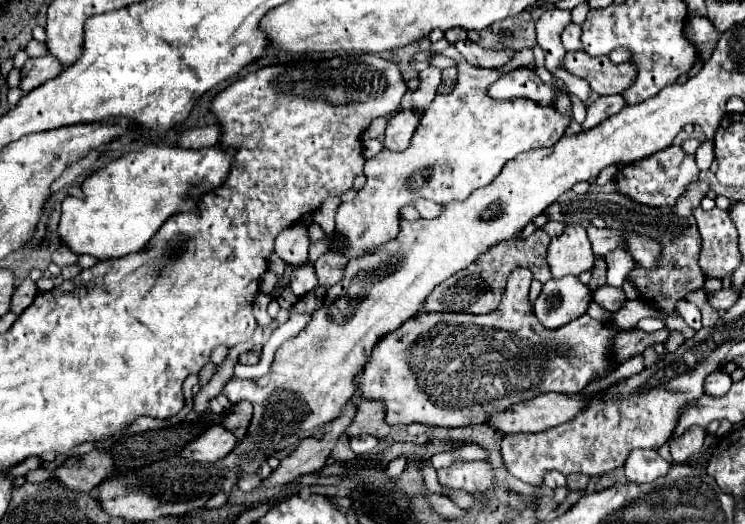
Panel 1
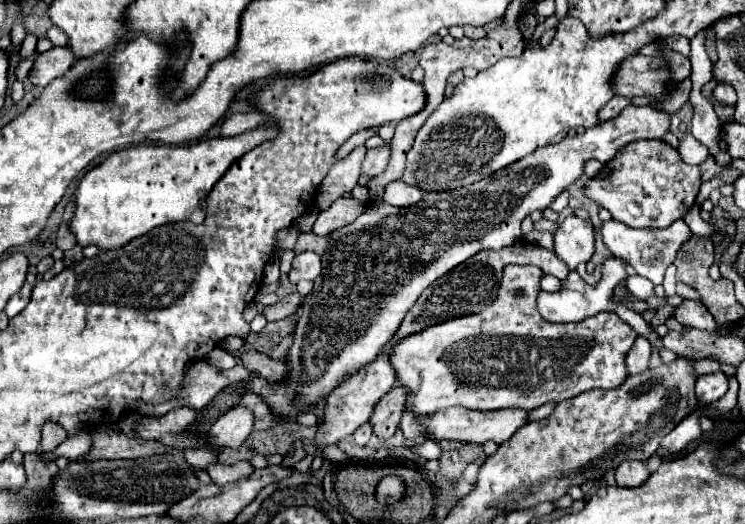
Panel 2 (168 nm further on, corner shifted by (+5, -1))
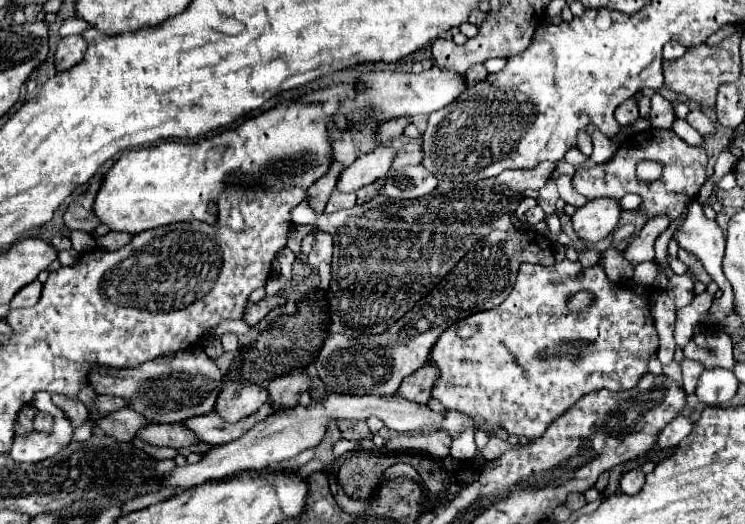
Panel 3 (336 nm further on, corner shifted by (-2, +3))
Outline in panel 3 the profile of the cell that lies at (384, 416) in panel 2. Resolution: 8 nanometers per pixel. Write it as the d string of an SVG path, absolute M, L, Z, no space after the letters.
M425 365L423 369L417 369L415 373L403 379L399 395L403 395L409 401L425 405L431 399L431 389L437 379L439 379L439 369L435 369L435 365Z

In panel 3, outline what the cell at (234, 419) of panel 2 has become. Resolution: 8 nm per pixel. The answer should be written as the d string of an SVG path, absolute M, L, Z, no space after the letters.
M223 381L215 401L215 413L229 423L235 423L255 413L269 397L267 385L243 385L237 381Z

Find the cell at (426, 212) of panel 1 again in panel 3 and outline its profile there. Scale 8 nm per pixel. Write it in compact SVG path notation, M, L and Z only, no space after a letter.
M405 165L389 171L383 193L393 199L417 199L437 187L437 177L423 165Z

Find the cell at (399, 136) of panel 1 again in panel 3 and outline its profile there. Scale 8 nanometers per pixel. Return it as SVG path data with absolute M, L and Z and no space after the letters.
M389 145L377 147L375 151L357 157L347 169L341 171L339 181L337 181L337 191L351 193L387 175L387 171L391 169L393 157L395 157L395 149Z

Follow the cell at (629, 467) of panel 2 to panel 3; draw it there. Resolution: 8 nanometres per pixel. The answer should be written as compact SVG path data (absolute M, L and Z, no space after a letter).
M633 469L633 471L627 471L623 477L621 477L621 483L619 483L619 489L621 493L625 495L635 495L641 491L645 483L645 475L641 469Z

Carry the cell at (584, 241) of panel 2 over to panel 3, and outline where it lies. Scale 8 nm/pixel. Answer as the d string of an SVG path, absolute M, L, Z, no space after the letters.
M603 197L595 201L587 201L581 209L571 217L577 235L585 241L601 241L605 239L619 223L621 217L619 199Z

